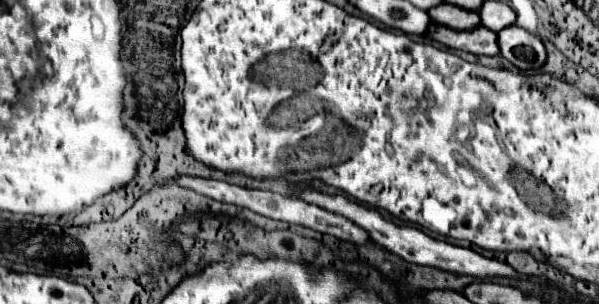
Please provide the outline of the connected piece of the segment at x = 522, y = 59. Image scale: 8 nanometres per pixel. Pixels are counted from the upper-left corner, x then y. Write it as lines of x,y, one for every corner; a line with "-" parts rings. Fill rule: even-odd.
509,26
509,30
501,30
499,36
499,46
501,46
501,56
507,58
513,66
519,70
539,70
545,64
547,52
543,42
519,28
519,26

